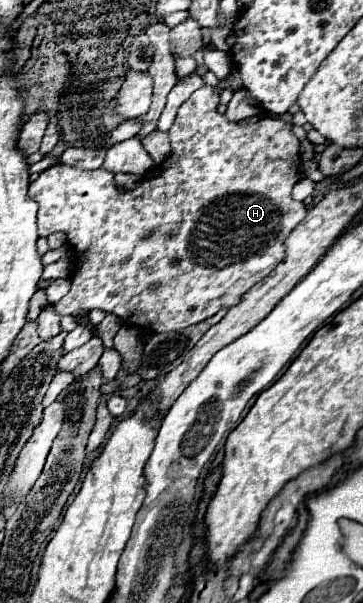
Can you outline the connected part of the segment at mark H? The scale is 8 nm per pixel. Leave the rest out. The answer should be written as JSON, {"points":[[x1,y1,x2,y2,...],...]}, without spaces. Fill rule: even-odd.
{"points":[[202,86,200,90,196,90,178,110,178,116,174,120,174,124,170,126,168,134,172,140,172,148,174,152,156,168,154,174,144,176,138,186,134,190,122,190,116,186,114,182,114,174,108,172,106,168,96,168,96,170,80,170,80,168,72,168,72,166,64,166,58,164,54,168,48,168,46,172,42,172,32,184,30,184,30,198,34,198,40,206,38,210,38,234,40,236,50,236,54,232,64,232,68,236,68,244,74,246,75,254,82,254,78,258,78,264,70,276,70,292,52,304,52,308,60,314,60,316,68,316,68,314,76,314,80,310,104,310,110,314,116,314,122,320,128,320,134,314,138,314,138,318,144,318,146,324,150,326,152,332,174,332,174,330,184,330,188,326,194,326,210,316,214,316,220,308,232,308,236,306,242,296,262,278,266,278,276,264,284,258,284,242,288,238,288,234,306,218,306,204,304,202,296,202,292,198,292,188,294,184,302,178,300,174,300,140,292,134,290,124,286,124,280,118,262,118,258,122,250,122,250,124,236,124,226,120,224,114,218,114,218,104,220,104,220,88,214,86]]}

